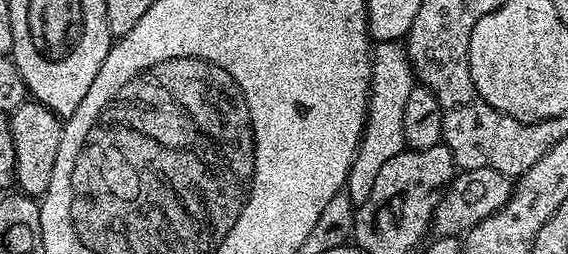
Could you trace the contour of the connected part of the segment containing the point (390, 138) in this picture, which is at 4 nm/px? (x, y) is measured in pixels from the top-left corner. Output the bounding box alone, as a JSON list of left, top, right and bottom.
[344,42,416,205]

